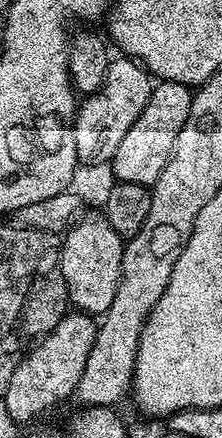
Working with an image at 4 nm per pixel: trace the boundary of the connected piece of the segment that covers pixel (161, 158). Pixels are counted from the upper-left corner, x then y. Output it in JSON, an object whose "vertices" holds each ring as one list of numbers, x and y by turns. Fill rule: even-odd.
{"vertices":[[159,81,155,85,144,112,140,112,136,124,128,128,120,148,116,148,112,169,115,174,113,177,117,181,153,187,160,172,164,172,164,164,168,164,172,156,172,144,176,144,176,136,180,136,180,128,184,128,184,120,188,120,193,99,191,87,179,82]]}

